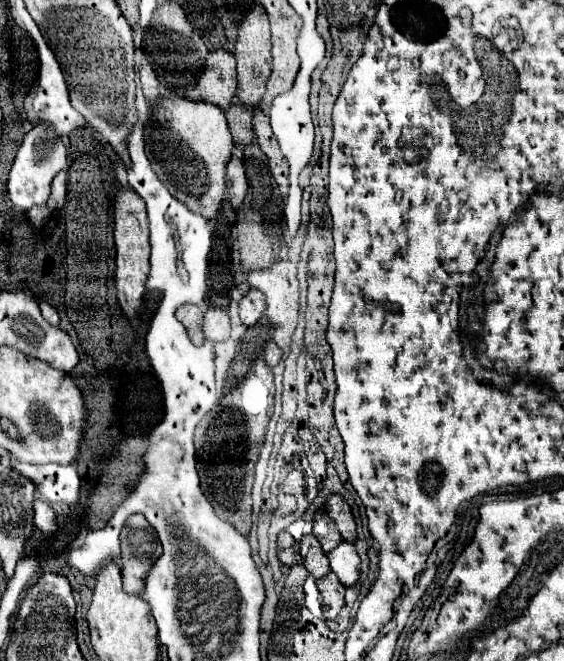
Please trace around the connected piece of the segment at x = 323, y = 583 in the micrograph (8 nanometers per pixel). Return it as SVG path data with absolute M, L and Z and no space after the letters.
M329 572L327 576L317 580L317 588L323 596L323 616L327 620L335 620L337 614L343 608L343 596L345 596L345 586L339 584L337 576Z

